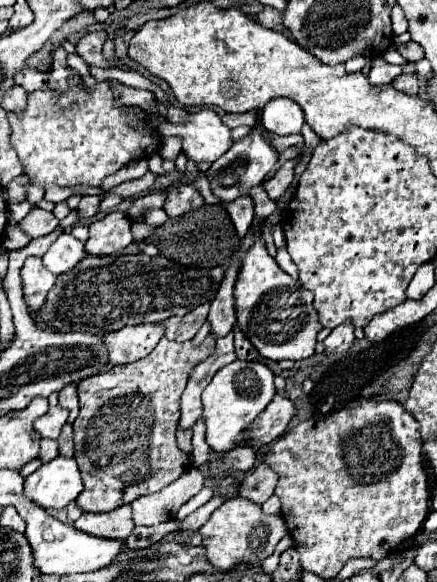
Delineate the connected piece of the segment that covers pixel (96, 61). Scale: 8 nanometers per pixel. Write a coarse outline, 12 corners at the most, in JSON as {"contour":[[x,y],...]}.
{"contour":[[90,31],[76,43],[76,53],[96,67],[102,59],[106,31]]}

